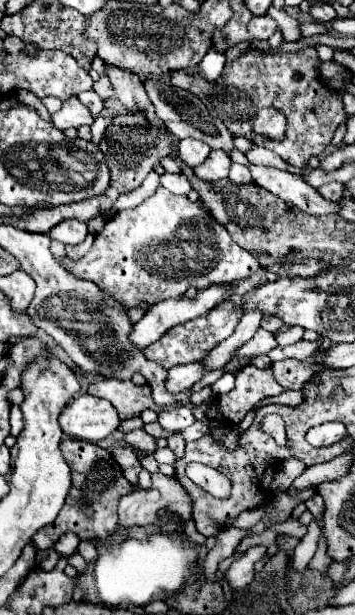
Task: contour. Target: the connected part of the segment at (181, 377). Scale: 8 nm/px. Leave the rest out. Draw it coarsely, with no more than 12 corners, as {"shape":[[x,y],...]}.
{"shape":[[201,362],[175,366],[167,374],[169,394],[189,390],[203,378]]}

